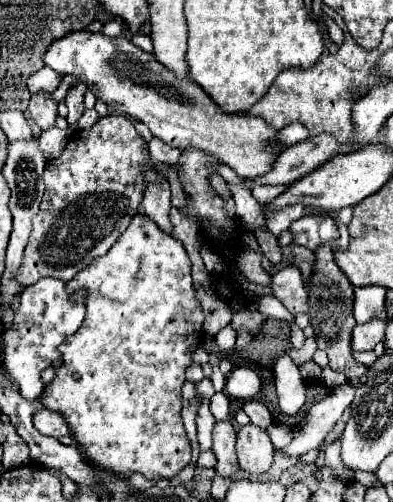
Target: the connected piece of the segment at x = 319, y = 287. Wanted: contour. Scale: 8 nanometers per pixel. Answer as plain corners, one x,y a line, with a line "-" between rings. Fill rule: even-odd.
322,244
314,252
314,270
310,276
310,282
306,284
308,290
308,304
310,304
310,324
314,328
314,338
320,350
324,350
330,358
330,368
342,370
346,378
360,378
364,372
364,366
358,364
352,358
352,330
356,326
354,314
352,314
352,298
354,298
354,286
344,276
344,272
336,266
332,258
332,246

